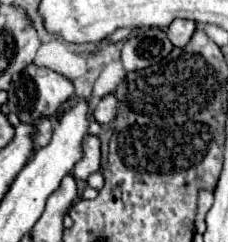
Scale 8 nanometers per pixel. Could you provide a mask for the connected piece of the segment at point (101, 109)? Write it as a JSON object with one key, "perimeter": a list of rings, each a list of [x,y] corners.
{"perimeter":[[[112,94],[104,96],[104,98],[96,104],[96,108],[94,108],[94,112],[92,112],[94,120],[96,120],[100,126],[112,122],[112,120],[116,118],[116,106],[118,106],[118,102],[116,102],[116,98],[114,98]]]}

